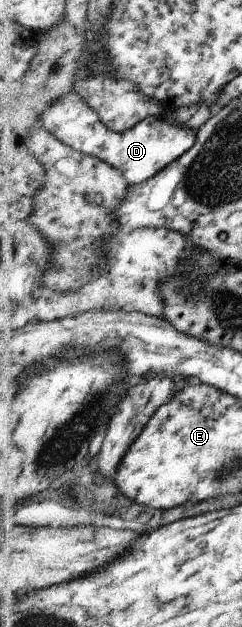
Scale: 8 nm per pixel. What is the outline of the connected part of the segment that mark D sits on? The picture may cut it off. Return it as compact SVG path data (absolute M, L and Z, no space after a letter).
M76 91L71 92L52 107L44 111L43 127L55 137L60 138L69 147L84 154L98 157L120 169L130 185L143 184L155 177L168 165L180 159L195 144L200 136L199 129L184 126L179 122L170 122L166 113L160 116L149 116L124 132L109 129L108 125Z

